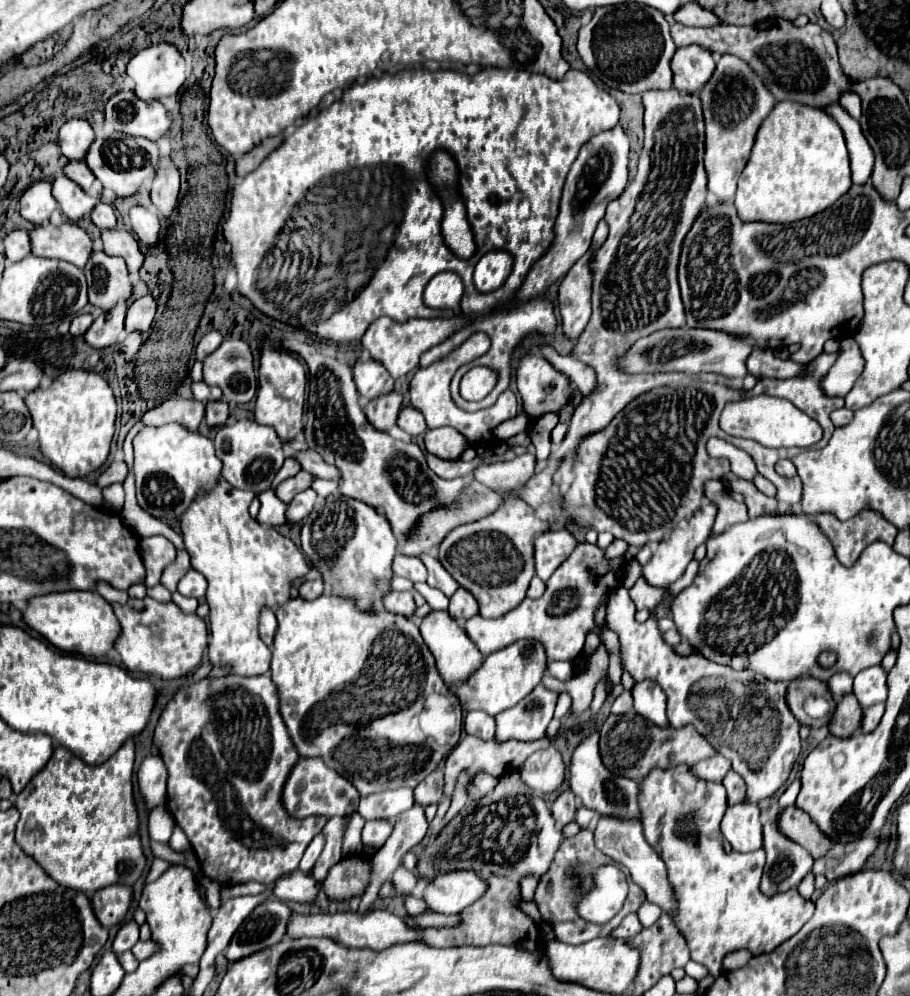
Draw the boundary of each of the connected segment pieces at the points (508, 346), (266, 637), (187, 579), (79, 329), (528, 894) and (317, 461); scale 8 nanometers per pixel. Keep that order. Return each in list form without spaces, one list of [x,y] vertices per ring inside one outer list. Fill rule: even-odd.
[[[537,298],[537,300],[533,300],[533,302],[527,302],[527,304],[519,306],[519,308],[515,308],[515,310],[511,310],[511,312],[503,314],[503,316],[497,314],[497,318],[495,318],[495,314],[493,314],[493,316],[487,316],[487,318],[477,320],[471,328],[465,328],[465,330],[457,332],[457,334],[453,336],[453,340],[443,342],[443,344],[437,346],[435,350],[425,352],[419,364],[421,364],[423,368],[425,368],[425,366],[431,366],[433,362],[445,358],[445,356],[449,356],[453,350],[457,350],[457,348],[459,348],[467,338],[471,338],[473,334],[477,334],[477,332],[485,332],[485,334],[489,336],[489,340],[491,340],[491,348],[487,350],[487,354],[479,356],[479,358],[473,360],[473,362],[463,364],[463,366],[455,372],[455,376],[453,376],[453,380],[451,380],[451,398],[453,398],[453,402],[455,402],[459,408],[467,410],[467,412],[477,412],[477,410],[483,410],[483,408],[489,408],[491,404],[495,404],[495,400],[497,400],[497,396],[501,394],[501,390],[507,390],[507,388],[509,388],[509,378],[511,378],[511,372],[513,372],[513,370],[511,370],[511,360],[509,360],[509,358],[511,358],[511,350],[521,342],[521,338],[523,338],[525,334],[529,334],[529,332],[551,334],[551,332],[555,330],[555,324],[557,324],[557,320],[555,320],[555,316],[553,316],[553,308],[551,308],[551,304],[545,302],[543,298]],[[481,364],[483,364],[483,366],[493,366],[493,370],[499,372],[497,386],[491,390],[491,394],[489,394],[487,398],[483,398],[483,400],[479,400],[479,402],[467,402],[467,400],[463,400],[463,398],[459,396],[459,380],[461,380],[461,376],[463,376],[467,370],[471,370],[473,366],[481,366]]]
[[[261,608],[261,614],[259,614],[259,638],[271,646],[273,644],[273,636],[275,636],[275,630],[277,630],[277,618],[273,614],[271,608]]]
[[[193,568],[181,578],[181,582],[177,586],[177,592],[181,592],[183,596],[193,596],[193,598],[203,598],[205,590],[207,590],[205,578]]]
[[[79,314],[79,316],[73,318],[73,322],[71,322],[71,330],[69,330],[69,332],[71,332],[73,336],[85,334],[85,330],[91,326],[91,322],[93,322],[91,314]]]
[[[525,876],[519,880],[521,882],[521,894],[523,898],[529,898],[529,902],[535,902],[535,890],[537,890],[537,878],[533,876]]]
[[[307,450],[307,452],[297,452],[295,458],[301,462],[303,470],[307,470],[309,474],[323,478],[323,480],[339,480],[341,474],[335,466],[329,466],[315,450]]]

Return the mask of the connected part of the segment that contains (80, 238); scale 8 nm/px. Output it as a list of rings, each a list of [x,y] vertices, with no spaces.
[[[63,222],[61,226],[35,226],[29,232],[29,238],[31,252],[41,258],[65,260],[83,268],[91,256],[91,238],[75,222]]]

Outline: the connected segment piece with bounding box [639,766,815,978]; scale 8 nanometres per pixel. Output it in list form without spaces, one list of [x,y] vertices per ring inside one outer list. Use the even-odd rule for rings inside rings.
[[[675,766],[671,770],[651,770],[649,778],[639,782],[639,810],[645,840],[657,850],[667,866],[667,878],[675,894],[673,924],[685,936],[691,950],[691,960],[703,964],[713,978],[721,974],[721,960],[733,950],[747,948],[751,954],[765,954],[775,950],[779,944],[789,940],[801,930],[801,926],[813,916],[815,904],[801,898],[796,889],[765,898],[759,892],[759,880],[763,872],[763,848],[755,852],[725,852],[723,836],[719,830],[721,818],[727,808],[725,788],[719,782],[705,782],[693,774],[689,766]]]

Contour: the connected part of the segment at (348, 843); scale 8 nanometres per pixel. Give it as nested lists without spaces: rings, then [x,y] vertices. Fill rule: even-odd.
[[[353,814],[351,824],[349,824],[349,830],[347,830],[345,840],[343,840],[343,856],[357,854],[357,852],[363,850],[363,846],[361,846],[361,830],[363,830],[363,824],[365,824],[365,820],[359,814]]]

